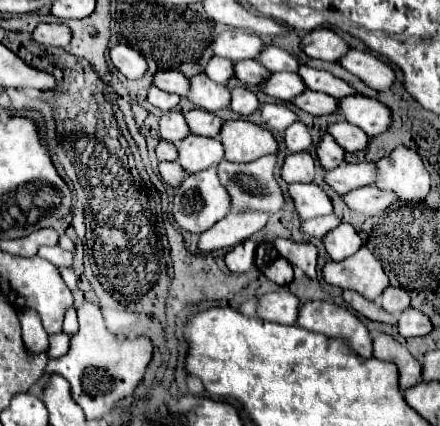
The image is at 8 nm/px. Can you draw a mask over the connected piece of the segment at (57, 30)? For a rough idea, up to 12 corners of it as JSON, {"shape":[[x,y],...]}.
{"shape":[[39,23],[33,39],[39,45],[67,47],[71,31],[57,23]]}

